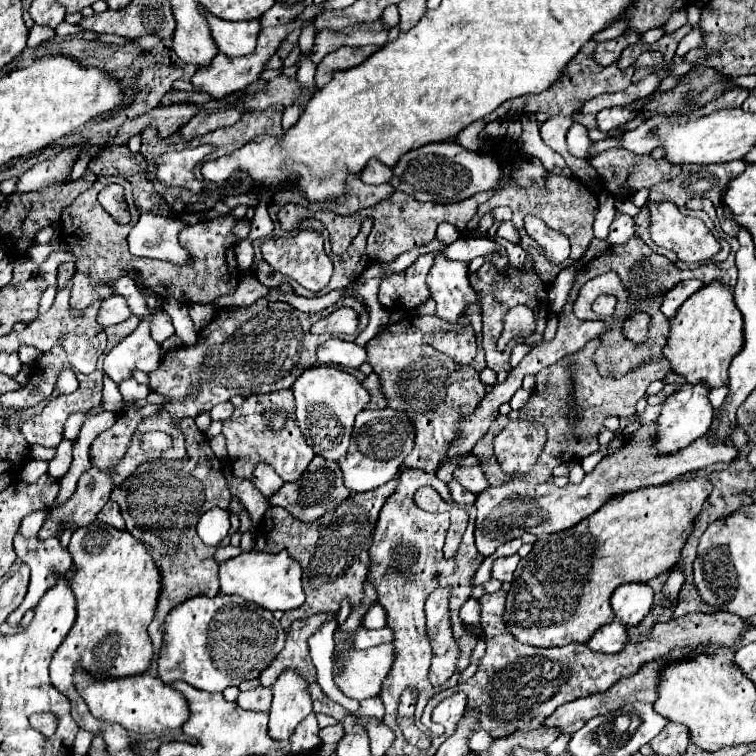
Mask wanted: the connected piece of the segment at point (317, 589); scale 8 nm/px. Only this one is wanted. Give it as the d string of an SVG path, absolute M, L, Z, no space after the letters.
M398 478L386 482L386 486L380 486L378 490L370 490L366 494L352 494L350 498L346 498L346 502L342 502L342 506L338 506L338 510L324 514L316 522L300 522L286 508L278 506L266 510L264 520L258 528L258 536L264 542L264 550L266 552L288 550L292 558L298 558L304 570L302 582L306 600L298 610L284 612L280 620L284 630L288 630L294 620L310 618L318 612L336 614L344 598L350 598L352 610L354 606L358 606L358 602L362 602L362 582L366 580L368 572L368 550L372 546L378 512L382 510L386 498L394 494L396 486Z

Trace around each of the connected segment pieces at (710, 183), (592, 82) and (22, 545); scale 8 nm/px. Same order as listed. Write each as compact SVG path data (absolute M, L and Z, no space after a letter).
M732 160L732 162L724 162L724 164L694 164L694 166L682 166L682 172L676 176L676 178L672 178L672 180L668 180L668 182L660 182L660 184L654 184L652 188L650 188L650 202L664 202L664 200L668 200L668 202L674 202L682 212L688 212L686 210L686 200L690 200L692 196L698 196L698 198L708 198L708 200L712 200L714 202L714 208L716 208L716 212L718 212L718 220L720 220L720 226L724 228L724 232L728 234L728 236L736 236L738 234L738 224L736 222L732 222L732 220L728 220L726 216L724 216L724 204L722 204L722 194L724 194L724 190L728 188L728 182L730 182L730 178L736 178L742 170L744 170L744 162L742 160Z
M590 40L586 42L586 46L582 46L582 50L566 64L566 70L560 74L560 78L542 94L526 94L522 98L512 98L512 100L506 100L502 106L498 106L492 114L488 114L484 118L484 122L494 122L494 120L512 120L516 112L526 112L526 114L536 114L536 112L546 112L548 116L572 116L578 112L578 104L584 104L588 102L590 98L594 96L600 96L600 94L606 94L606 92L620 92L624 88L628 88L632 84L632 76L637 67L653 67L659 66L664 63L664 57L660 52L646 51L642 53L637 59L636 63L626 70L620 70L618 64L610 64L610 66L600 66L592 60L592 52L596 48L596 42Z
M16 534L14 538L14 550L18 554L18 558L30 566L30 588L28 588L28 594L24 598L24 602L8 616L8 624L18 624L22 620L22 616L30 610L30 608L36 608L36 604L40 602L40 598L46 594L46 590L50 590L50 584L54 586L56 578L54 576L66 576L70 572L70 566L72 566L72 556L66 548L62 548L60 540L58 538L46 538L46 540L40 540L38 536L34 538L24 538L22 534Z

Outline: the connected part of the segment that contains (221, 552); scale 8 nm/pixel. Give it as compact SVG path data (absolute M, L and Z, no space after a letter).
M218 546L218 550L216 550L214 558L216 558L218 562L226 562L226 560L230 560L230 558L238 556L240 552L242 552L242 550L240 550L240 548L236 548L236 546Z

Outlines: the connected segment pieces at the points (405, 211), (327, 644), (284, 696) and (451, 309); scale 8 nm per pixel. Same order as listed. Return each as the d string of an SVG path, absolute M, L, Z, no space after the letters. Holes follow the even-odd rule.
M396 190L394 194L390 194L390 198L384 198L382 202L378 202L378 206L364 210L366 218L370 218L370 216L374 218L374 226L372 226L372 232L368 236L368 256L374 258L376 262L392 262L392 260L396 260L398 254L402 254L406 250L412 250L416 246L428 244L434 238L436 226L440 222L450 222L464 236L468 236L464 232L466 222L474 218L474 208L478 208L492 194L494 192L482 192L482 194L476 194L468 200L454 202L454 204L432 204L432 202L418 202L416 198ZM392 248L394 248L394 252L392 252Z
M336 620L322 624L318 628L318 634L310 636L308 650L310 650L310 658L316 668L318 686L322 688L322 692L326 696L330 696L332 700L336 700L338 704L342 704L346 710L356 712L360 708L360 704L356 700L346 698L342 692L338 692L338 686L332 680L332 662L334 662L334 638L332 636L334 636L336 628L338 628Z
M284 670L278 676L278 682L274 682L272 692L274 700L270 708L268 732L274 740L286 740L298 722L312 712L308 680L304 680L296 670Z
M442 252L434 256L426 284L438 304L436 316L442 320L456 322L470 302L478 302L476 290L468 284L468 264L448 260Z

